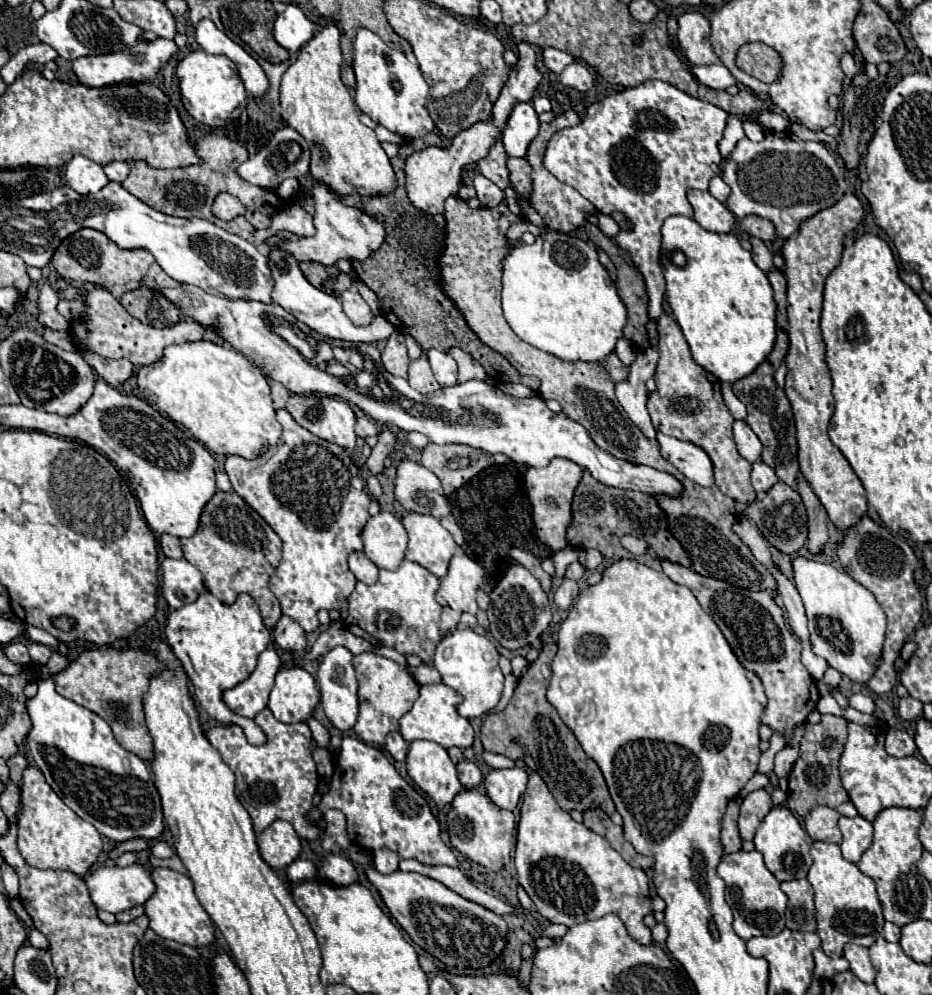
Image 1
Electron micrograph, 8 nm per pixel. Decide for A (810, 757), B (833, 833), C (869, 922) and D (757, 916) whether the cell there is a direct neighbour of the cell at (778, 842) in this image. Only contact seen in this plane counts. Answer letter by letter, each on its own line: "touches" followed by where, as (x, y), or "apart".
A: touches (792, 812)
B: touches (806, 831)
C: touches (811, 858)
D: touches (766, 866)

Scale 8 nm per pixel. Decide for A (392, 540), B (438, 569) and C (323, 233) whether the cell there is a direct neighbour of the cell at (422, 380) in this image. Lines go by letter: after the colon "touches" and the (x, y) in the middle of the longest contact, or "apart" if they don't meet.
A: apart
B: apart
C: apart

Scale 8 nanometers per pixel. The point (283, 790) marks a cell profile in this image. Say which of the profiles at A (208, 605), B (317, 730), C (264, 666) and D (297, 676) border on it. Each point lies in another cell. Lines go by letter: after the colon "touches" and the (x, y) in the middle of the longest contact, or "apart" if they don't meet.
A: touches (246, 735)
B: touches (309, 729)
C: touches (260, 713)
D: touches (280, 720)

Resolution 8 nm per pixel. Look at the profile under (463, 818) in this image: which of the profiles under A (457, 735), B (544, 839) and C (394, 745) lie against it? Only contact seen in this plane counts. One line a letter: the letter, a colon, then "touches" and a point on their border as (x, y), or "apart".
A: apart
B: touches (515, 837)
C: apart

